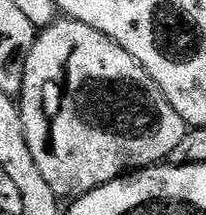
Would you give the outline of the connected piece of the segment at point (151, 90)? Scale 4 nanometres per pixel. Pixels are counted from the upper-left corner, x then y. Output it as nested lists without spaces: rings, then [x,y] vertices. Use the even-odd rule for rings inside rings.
[[[66,17],[60,18],[51,27],[46,27],[38,32],[35,44],[26,54],[24,83],[18,93],[17,102],[21,121],[25,125],[25,141],[29,141],[29,153],[33,153],[33,161],[37,161],[37,169],[41,169],[41,177],[45,177],[49,189],[53,189],[53,193],[60,197],[88,195],[90,191],[109,181],[128,173],[134,173],[144,167],[153,167],[170,160],[175,154],[177,145],[180,145],[189,130],[187,122],[179,116],[177,109],[173,109],[173,105],[169,105],[165,93],[161,93],[159,86],[151,80],[149,73],[133,56],[125,53],[125,49],[121,49],[121,45],[117,45],[112,39],[105,37],[105,33],[97,33],[97,29]]]

